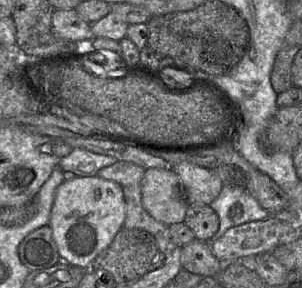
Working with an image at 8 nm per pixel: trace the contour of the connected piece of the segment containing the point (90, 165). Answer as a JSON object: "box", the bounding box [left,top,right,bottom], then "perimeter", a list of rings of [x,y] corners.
{"box":[58,148,116,176],"perimeter":[[[74,148],[70,154],[60,158],[58,166],[76,176],[95,176],[104,167],[116,163],[115,157]]]}

